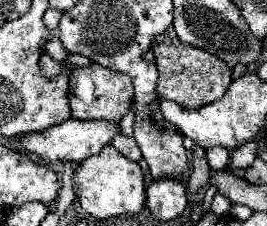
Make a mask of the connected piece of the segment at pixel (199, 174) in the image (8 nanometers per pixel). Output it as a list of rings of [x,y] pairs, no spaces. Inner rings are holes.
[[[196,145],[192,149],[192,175],[188,181],[188,189],[192,193],[196,193],[198,189],[202,189],[202,185],[206,185],[210,181],[210,165],[206,161],[206,151],[200,149],[200,145]]]

